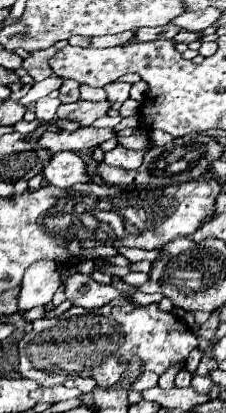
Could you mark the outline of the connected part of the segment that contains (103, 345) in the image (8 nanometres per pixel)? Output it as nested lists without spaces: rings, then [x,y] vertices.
[[[118,296],[110,304],[106,304],[102,308],[96,308],[96,310],[72,306],[70,310],[66,310],[60,316],[34,320],[32,328],[36,328],[36,330],[24,334],[24,338],[20,340],[20,366],[18,366],[18,372],[20,372],[22,378],[38,380],[40,386],[64,384],[70,376],[72,378],[90,376],[98,382],[98,386],[106,388],[106,386],[112,386],[118,380],[122,380],[122,376],[126,374],[126,370],[130,366],[132,356],[140,358],[142,370],[152,370],[160,376],[168,368],[172,368],[176,364],[184,364],[188,360],[190,352],[198,346],[198,340],[196,340],[194,332],[188,328],[186,322],[182,322],[182,330],[180,330],[180,322],[172,312],[162,312],[158,308],[158,304],[134,306],[130,296]]]

